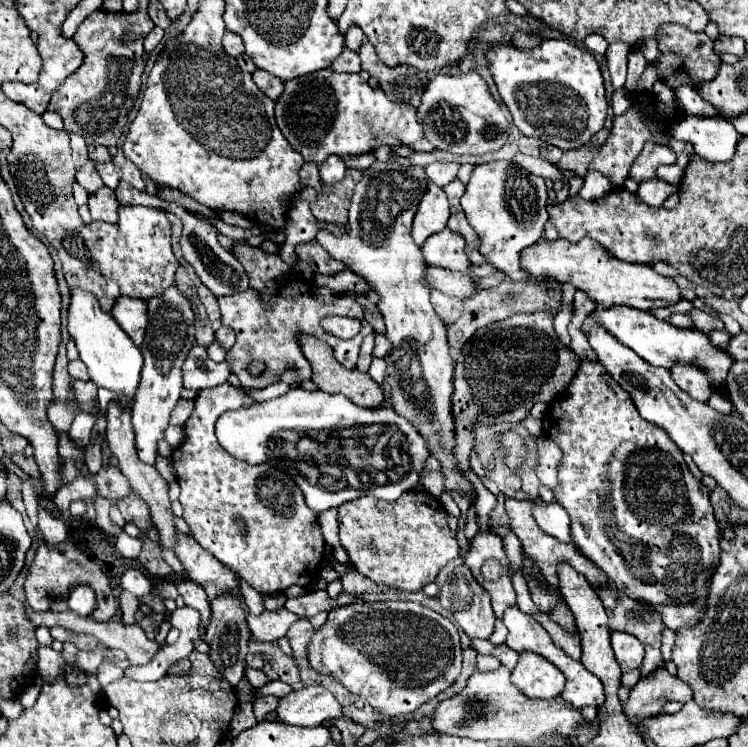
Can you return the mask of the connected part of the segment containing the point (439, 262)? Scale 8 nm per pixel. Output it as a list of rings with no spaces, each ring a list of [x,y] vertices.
[[[449,228],[435,232],[423,244],[423,256],[427,264],[441,266],[447,270],[469,270],[469,258],[465,254],[465,238]]]

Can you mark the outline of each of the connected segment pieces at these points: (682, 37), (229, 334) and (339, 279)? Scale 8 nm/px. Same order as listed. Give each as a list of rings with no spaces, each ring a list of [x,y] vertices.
[[[679,24],[661,26],[657,34],[657,48],[659,48],[659,58],[653,62],[657,68],[657,80],[669,86],[671,90],[679,86],[691,86],[697,90],[701,84],[711,82],[721,66],[721,60],[713,50],[713,40],[705,32],[691,32]]]
[[[221,326],[221,328],[215,332],[215,342],[221,344],[225,350],[229,350],[229,348],[235,344],[235,334],[233,334],[233,330],[229,330],[227,326]]]
[[[345,268],[343,272],[339,274],[333,274],[333,276],[323,276],[323,274],[317,274],[313,276],[313,284],[315,286],[323,286],[323,288],[331,288],[335,292],[357,292],[357,294],[367,294],[371,292],[371,286],[365,282],[365,278],[359,278],[359,274],[353,274],[353,270]]]

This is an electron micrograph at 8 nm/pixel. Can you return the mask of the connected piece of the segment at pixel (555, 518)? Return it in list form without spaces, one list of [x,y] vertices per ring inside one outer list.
[[[541,498],[533,504],[533,518],[541,530],[545,530],[549,536],[555,536],[561,542],[571,544],[569,534],[569,516],[563,506],[559,504],[545,504]]]

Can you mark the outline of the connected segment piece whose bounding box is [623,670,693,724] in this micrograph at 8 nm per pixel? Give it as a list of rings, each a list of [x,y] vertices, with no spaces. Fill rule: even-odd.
[[[657,670],[649,678],[641,678],[629,700],[623,704],[625,718],[633,724],[661,714],[661,708],[669,700],[689,702],[693,698],[693,690],[677,676],[669,676],[667,670]]]

